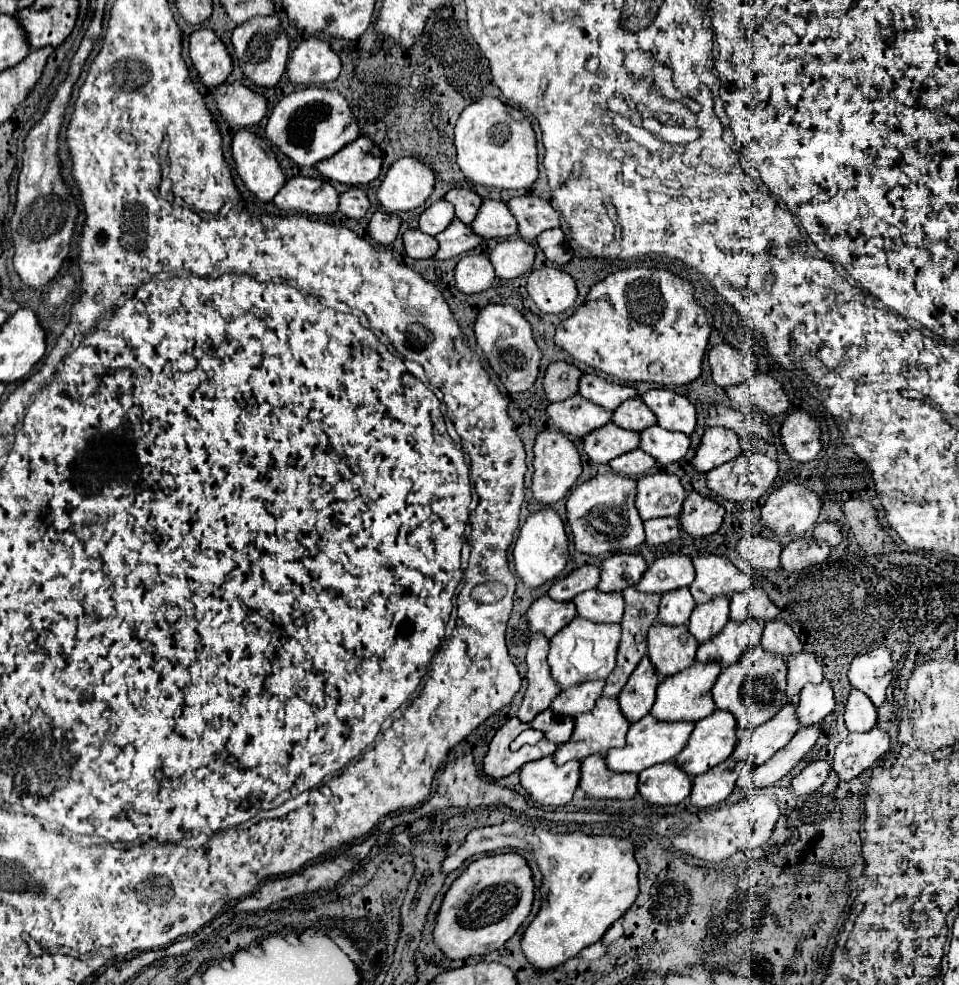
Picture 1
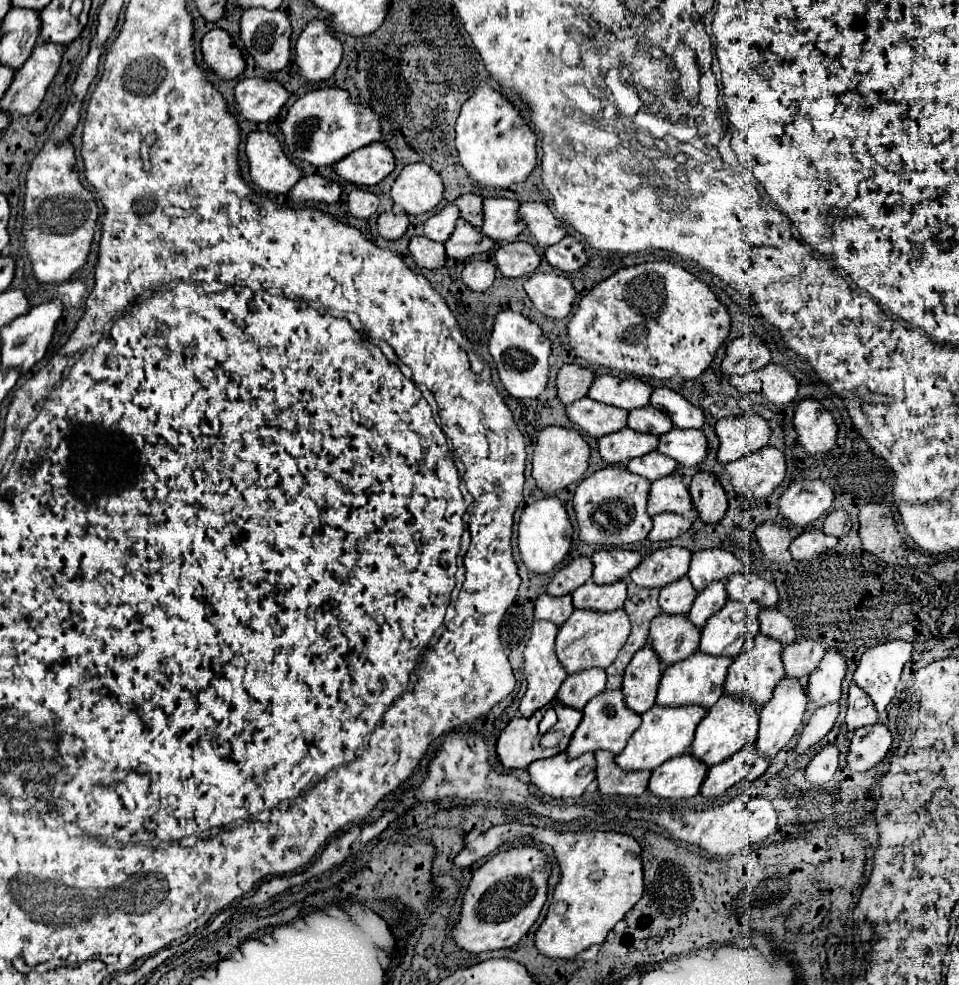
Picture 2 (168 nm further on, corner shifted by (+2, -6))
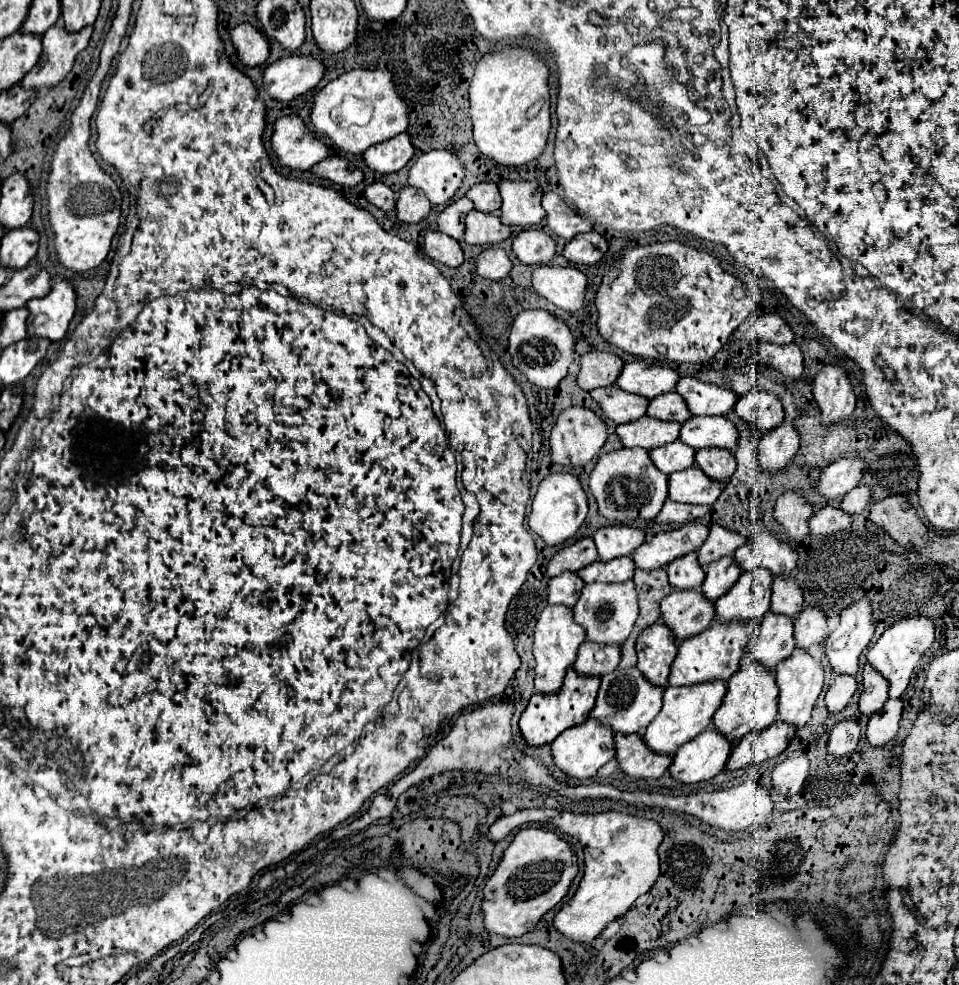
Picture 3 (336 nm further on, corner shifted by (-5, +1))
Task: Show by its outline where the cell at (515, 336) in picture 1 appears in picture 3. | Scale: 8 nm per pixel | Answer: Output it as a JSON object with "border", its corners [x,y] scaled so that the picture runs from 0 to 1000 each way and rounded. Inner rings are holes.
{"border":[[[545,315],[535,327],[531,357],[535,361],[535,370],[550,382],[552,388],[564,394],[581,394],[600,365],[600,345],[593,331],[570,315]]]}

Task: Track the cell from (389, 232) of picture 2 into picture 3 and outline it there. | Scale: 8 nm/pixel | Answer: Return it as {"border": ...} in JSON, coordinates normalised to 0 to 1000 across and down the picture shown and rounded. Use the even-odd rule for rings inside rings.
{"border":[[[422,189],[416,195],[414,203],[414,219],[420,225],[437,225],[449,215],[449,205],[437,191]]]}

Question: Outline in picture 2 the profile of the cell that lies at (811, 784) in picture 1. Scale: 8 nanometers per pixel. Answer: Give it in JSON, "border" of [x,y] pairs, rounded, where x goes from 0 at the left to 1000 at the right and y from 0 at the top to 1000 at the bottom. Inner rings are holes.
{"border":[[[861,756],[855,764],[849,766],[845,777],[840,779],[840,791],[851,797],[861,797],[874,781],[874,760],[870,756]]]}

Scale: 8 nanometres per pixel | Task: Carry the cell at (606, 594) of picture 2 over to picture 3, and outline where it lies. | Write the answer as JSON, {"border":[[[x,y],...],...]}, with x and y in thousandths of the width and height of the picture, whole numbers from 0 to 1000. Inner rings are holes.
{"border":[[[650,564],[650,566],[635,569],[635,571],[623,569],[620,573],[614,573],[612,577],[604,579],[602,583],[612,593],[616,593],[616,591],[650,591],[650,589],[660,587],[660,579],[662,579],[660,566]]]}

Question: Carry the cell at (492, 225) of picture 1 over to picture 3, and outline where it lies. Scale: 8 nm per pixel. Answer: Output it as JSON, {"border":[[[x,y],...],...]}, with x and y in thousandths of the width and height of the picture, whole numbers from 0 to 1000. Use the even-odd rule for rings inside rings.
{"border":[[[560,183],[550,185],[522,185],[520,187],[525,209],[522,223],[535,229],[558,229],[568,223],[570,215],[564,209],[566,191]]]}

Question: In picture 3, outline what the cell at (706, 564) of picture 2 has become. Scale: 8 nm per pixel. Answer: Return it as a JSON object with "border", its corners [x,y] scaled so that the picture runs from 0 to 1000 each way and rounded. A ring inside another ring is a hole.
{"border":[[[741,534],[737,548],[731,552],[731,556],[727,558],[729,562],[729,571],[733,577],[737,577],[737,573],[754,566],[754,564],[762,564],[766,560],[766,556],[771,556],[777,550],[777,546],[771,540],[758,538],[754,534]]]}

